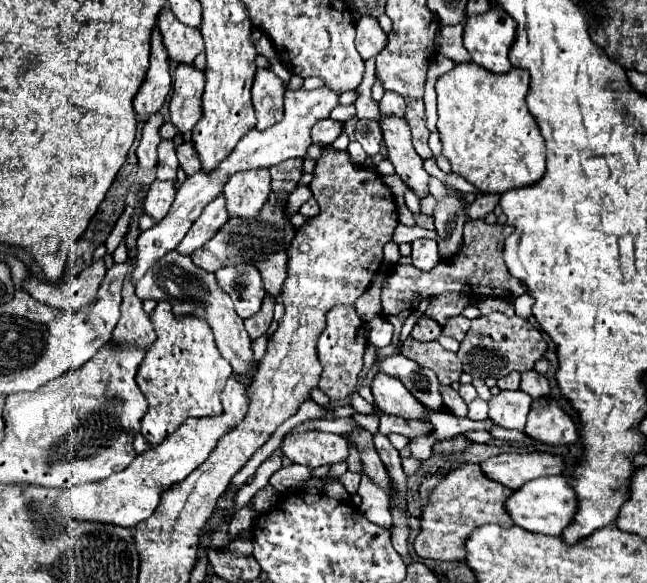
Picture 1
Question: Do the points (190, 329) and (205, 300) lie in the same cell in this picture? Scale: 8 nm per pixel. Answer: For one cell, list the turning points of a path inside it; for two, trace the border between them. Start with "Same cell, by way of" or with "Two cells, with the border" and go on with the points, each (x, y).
Two cells, with the border (160, 302), (168, 302), (171, 305), (171, 312), (179, 319), (194, 316), (198, 317), (199, 320), (206, 321), (214, 334), (216, 347), (221, 355)

